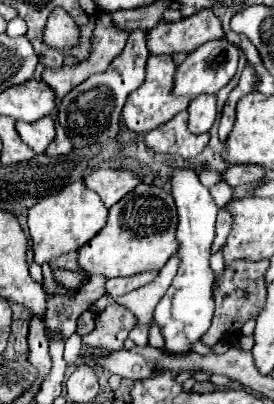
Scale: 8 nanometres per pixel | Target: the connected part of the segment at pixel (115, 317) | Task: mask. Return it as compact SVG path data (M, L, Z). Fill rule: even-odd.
M110 304L96 318L94 332L84 336L82 342L90 348L100 348L106 352L120 350L124 340L128 338L128 332L134 326L136 326L136 316L128 308L120 304Z

